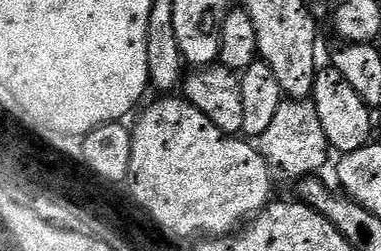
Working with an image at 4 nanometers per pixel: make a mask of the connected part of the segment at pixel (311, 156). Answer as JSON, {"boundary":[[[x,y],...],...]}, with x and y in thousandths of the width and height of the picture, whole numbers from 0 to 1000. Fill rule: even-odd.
{"boundary":[[[748,394],[730,426],[714,494],[677,542],[675,594],[709,677],[714,717],[782,725],[837,689],[864,633],[869,582],[832,458],[829,418],[814,394]]]}

